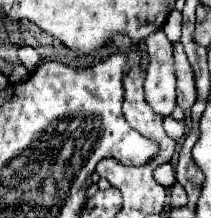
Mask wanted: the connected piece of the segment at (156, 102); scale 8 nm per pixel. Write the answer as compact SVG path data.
M163 30L153 32L147 40L149 68L145 76L145 100L159 116L171 116L175 110L175 76L173 48Z

